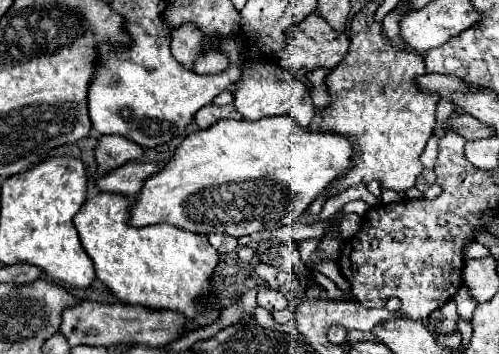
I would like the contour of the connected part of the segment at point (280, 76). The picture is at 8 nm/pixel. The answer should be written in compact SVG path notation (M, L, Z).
M262 59L244 63L242 77L234 93L234 107L238 109L238 113L242 113L244 119L252 121L270 115L290 115L302 129L306 129L312 123L312 117L316 115L316 107L312 103L308 87L302 81L298 81L288 69L282 69L280 65Z

